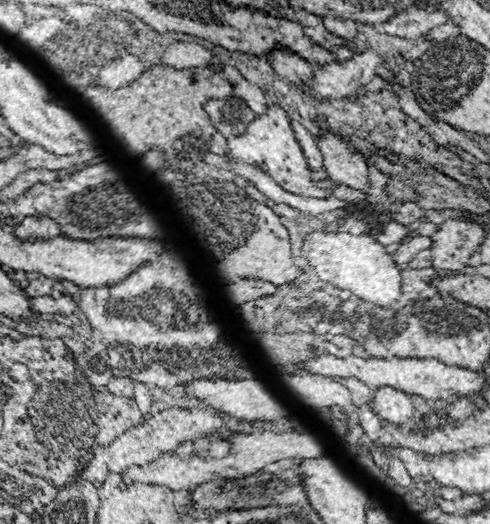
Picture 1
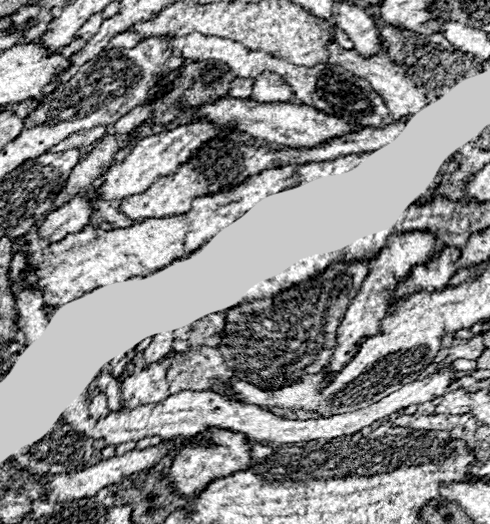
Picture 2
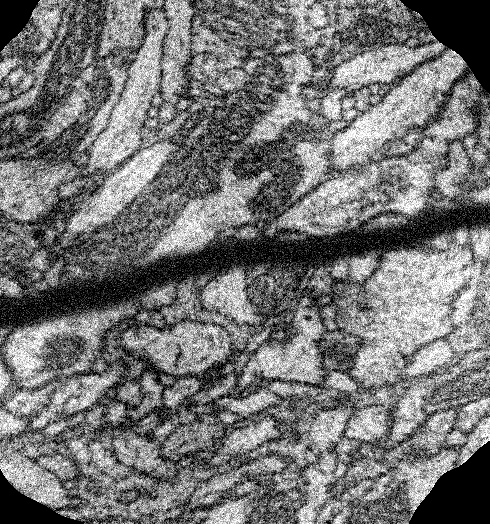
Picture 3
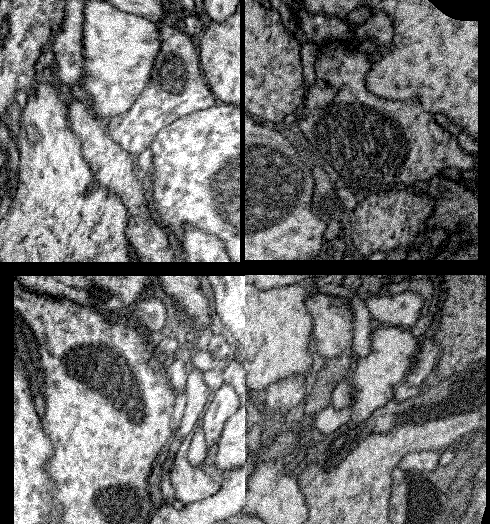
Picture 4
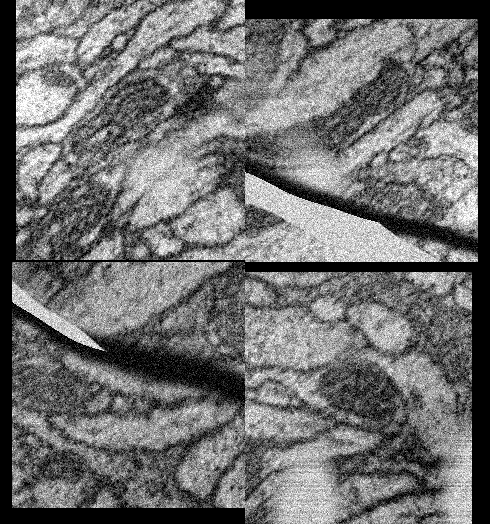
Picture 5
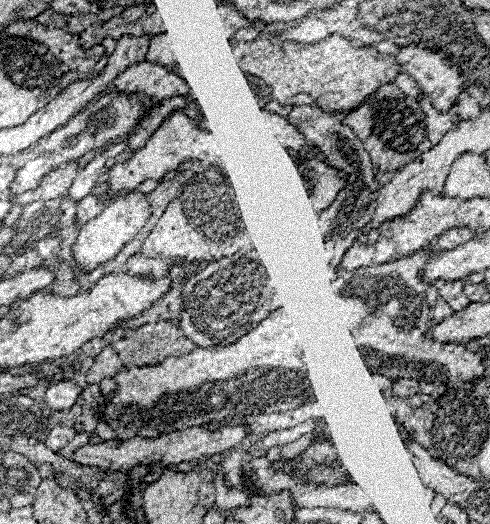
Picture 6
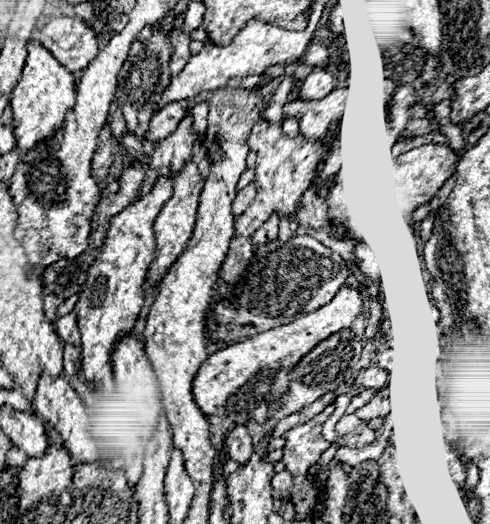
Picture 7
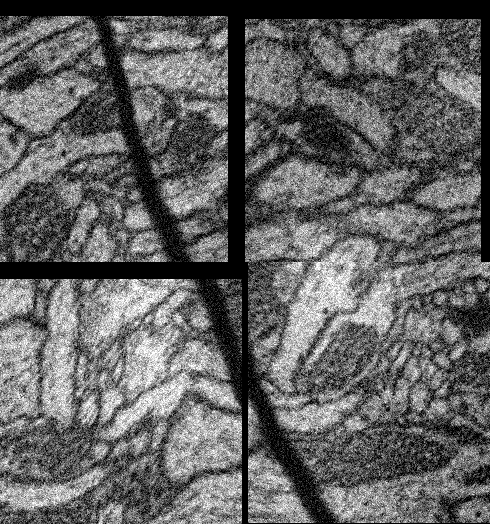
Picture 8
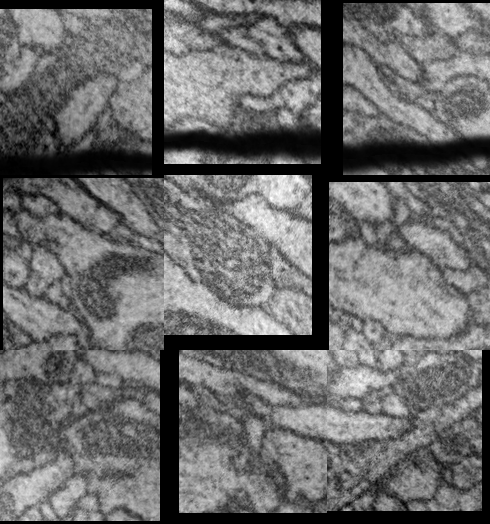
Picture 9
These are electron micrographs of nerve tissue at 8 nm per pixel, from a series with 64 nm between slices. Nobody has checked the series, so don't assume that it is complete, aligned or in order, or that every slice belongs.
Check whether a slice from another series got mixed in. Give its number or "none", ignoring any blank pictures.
4

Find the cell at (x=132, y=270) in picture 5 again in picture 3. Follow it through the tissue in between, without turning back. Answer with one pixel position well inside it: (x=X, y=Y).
(x=66, y=336)

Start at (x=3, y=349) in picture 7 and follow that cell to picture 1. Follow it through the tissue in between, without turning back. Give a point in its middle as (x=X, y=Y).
(x=160, y=108)

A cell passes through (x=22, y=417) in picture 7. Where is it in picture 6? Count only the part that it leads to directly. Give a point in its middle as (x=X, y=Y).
(x=441, y=82)

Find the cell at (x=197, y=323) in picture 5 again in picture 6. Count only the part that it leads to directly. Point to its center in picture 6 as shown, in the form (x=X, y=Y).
(x=169, y=308)

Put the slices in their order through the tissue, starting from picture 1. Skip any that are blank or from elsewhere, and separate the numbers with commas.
1, 3, 6, 9, 5, 2, 8, 7

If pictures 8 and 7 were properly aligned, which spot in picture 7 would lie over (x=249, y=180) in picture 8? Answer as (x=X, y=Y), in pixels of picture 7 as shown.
(x=112, y=320)

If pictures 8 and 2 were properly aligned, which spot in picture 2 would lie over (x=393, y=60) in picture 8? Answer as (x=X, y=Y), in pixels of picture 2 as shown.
(x=409, y=21)

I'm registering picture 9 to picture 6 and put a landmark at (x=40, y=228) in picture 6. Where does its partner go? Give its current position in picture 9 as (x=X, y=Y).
(x=434, y=190)

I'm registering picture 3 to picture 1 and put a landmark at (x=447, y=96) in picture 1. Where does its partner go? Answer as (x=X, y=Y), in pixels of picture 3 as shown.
(x=255, y=519)

